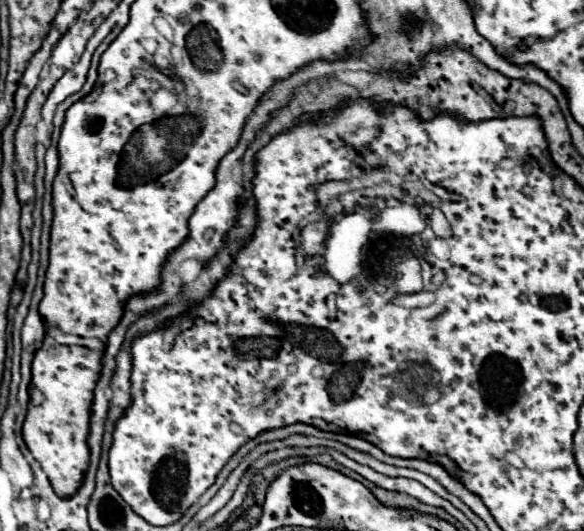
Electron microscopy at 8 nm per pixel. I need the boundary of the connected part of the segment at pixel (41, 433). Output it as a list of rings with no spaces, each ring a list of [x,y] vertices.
[[[47,335],[31,365],[31,383],[37,391],[43,393],[45,401],[39,405],[29,405],[23,423],[25,443],[31,455],[47,473],[55,493],[61,499],[73,497],[77,493],[89,467],[89,409],[93,405],[93,389],[101,375],[101,359],[101,351],[85,347],[65,347]]]

